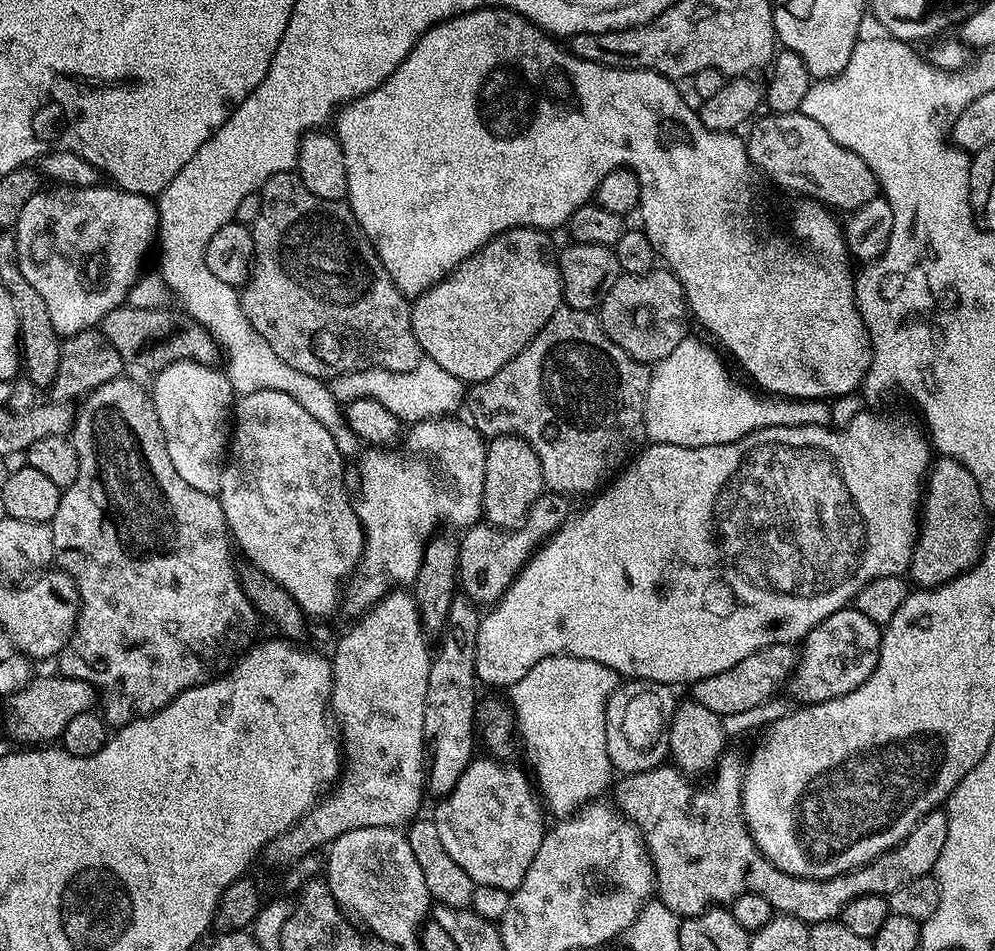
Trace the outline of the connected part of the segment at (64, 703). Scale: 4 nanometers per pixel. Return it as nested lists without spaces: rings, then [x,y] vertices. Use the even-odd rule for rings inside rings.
[[[63,674],[56,676],[44,676],[41,680],[37,678],[29,679],[24,687],[12,693],[3,701],[4,704],[4,728],[16,740],[21,740],[24,746],[48,746],[59,741],[62,730],[66,730],[66,725],[78,714],[93,711],[98,700],[98,693],[95,688],[91,688],[86,682],[78,678],[70,678]]]

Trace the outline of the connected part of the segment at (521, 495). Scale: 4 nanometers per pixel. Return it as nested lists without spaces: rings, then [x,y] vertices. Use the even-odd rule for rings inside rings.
[[[493,436],[487,445],[482,516],[493,528],[515,530],[527,520],[532,504],[545,491],[542,464],[521,436]]]

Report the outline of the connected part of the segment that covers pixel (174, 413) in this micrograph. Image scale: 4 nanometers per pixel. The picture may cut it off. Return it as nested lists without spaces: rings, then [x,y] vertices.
[[[183,360],[166,366],[155,373],[153,384],[150,384],[152,404],[158,410],[158,422],[162,422],[162,430],[166,438],[166,450],[170,450],[170,462],[174,462],[174,470],[194,490],[219,493],[220,479],[224,473],[224,462],[230,447],[230,420],[234,412],[234,393],[228,380],[227,371],[219,367]]]

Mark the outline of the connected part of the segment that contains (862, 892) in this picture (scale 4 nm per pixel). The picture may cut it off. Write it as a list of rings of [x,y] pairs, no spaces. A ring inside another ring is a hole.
[[[732,750],[725,751],[711,773],[710,779],[701,788],[695,788],[693,781],[675,766],[652,768],[649,772],[624,774],[615,781],[616,800],[614,804],[631,824],[636,825],[644,840],[644,847],[652,860],[652,870],[656,874],[655,895],[676,916],[687,918],[702,914],[713,906],[728,906],[742,894],[758,894],[770,902],[777,913],[793,916],[806,925],[821,924],[827,920],[835,920],[854,898],[863,896],[882,896],[887,898],[906,886],[906,882],[914,882],[914,878],[929,875],[935,869],[938,858],[942,854],[942,846],[946,846],[946,830],[948,829],[947,811],[937,810],[926,814],[910,830],[910,834],[900,844],[895,844],[889,852],[883,852],[861,868],[850,870],[846,874],[838,874],[829,880],[811,880],[798,878],[778,870],[774,862],[770,862],[758,850],[754,838],[748,832],[748,823],[744,820],[740,784],[744,781],[745,761]]]

